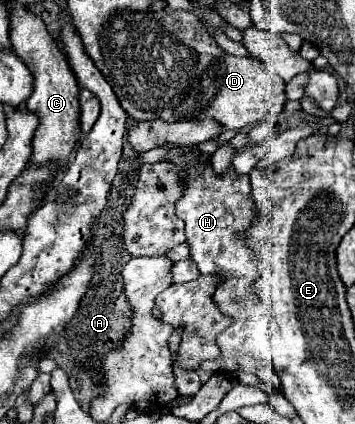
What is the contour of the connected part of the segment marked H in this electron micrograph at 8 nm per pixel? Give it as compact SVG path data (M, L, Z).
M165 145L163 149L185 149L183 155L167 159L185 171L183 197L177 201L175 209L177 215L185 221L191 259L197 263L201 273L219 275L217 289L213 293L215 305L219 305L219 309L223 309L223 313L233 319L233 323L219 333L221 357L217 361L205 361L201 367L197 367L197 375L201 383L207 383L217 373L233 373L237 369L255 375L259 369L263 369L263 363L252 354L252 335L248 334L258 334L260 330L255 322L257 315L249 315L247 309L261 303L257 293L251 291L251 285L261 277L261 271L257 255L245 243L247 229L257 219L257 211L251 199L249 175L239 175L233 171L233 167L229 167L229 171L223 175L215 173L211 163L203 163L203 153L197 147Z

